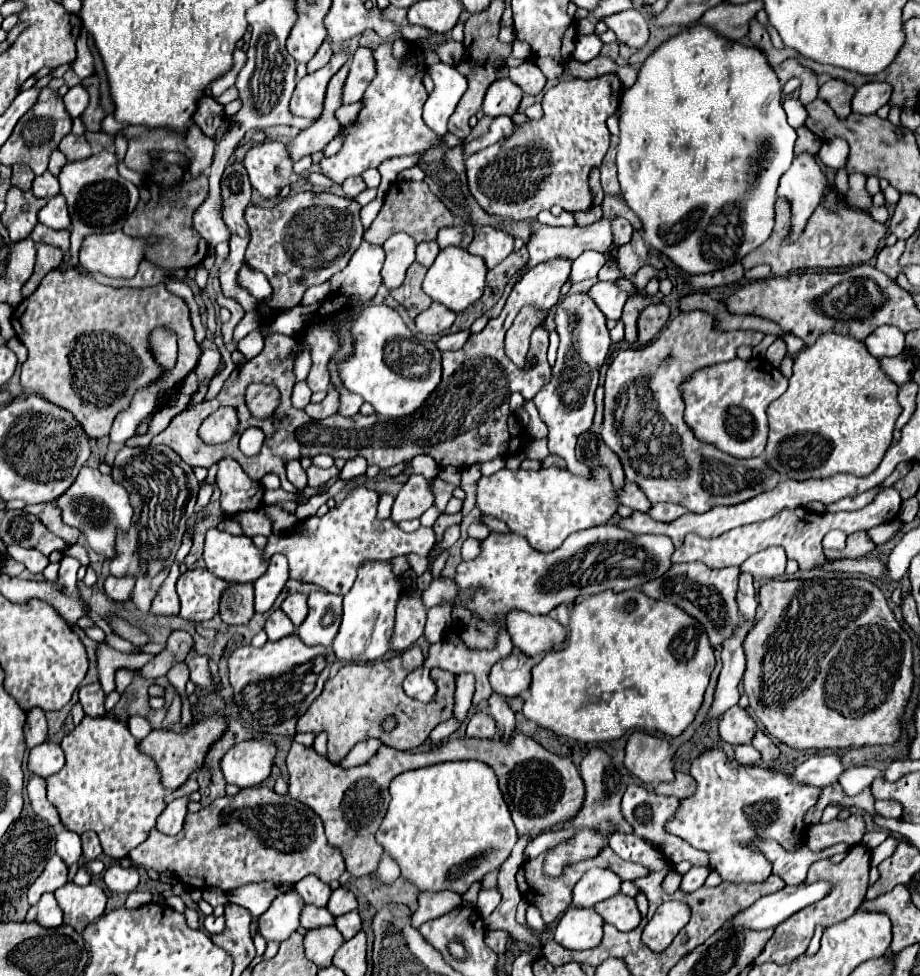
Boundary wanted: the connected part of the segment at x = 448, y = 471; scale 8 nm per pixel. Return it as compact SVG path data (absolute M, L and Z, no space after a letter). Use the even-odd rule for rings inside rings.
M452 466L440 468L440 470L438 470L438 478L442 478L444 482L450 482L450 484L454 484L454 486L460 486L460 482L462 482L460 472L458 472L458 470L452 470Z

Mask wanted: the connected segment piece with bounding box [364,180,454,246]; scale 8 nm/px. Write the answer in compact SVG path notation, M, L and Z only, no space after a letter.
M398 180L390 186L384 198L384 206L380 214L374 218L370 228L364 232L364 240L376 246L382 246L386 242L386 234L396 234L396 232L406 232L414 240L435 240L440 228L452 226L452 212L436 198L426 182L408 182L408 180Z

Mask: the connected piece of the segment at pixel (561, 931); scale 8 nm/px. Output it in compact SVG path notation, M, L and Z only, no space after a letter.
M568 908L560 918L554 940L570 950L594 948L602 940L604 920L594 908Z

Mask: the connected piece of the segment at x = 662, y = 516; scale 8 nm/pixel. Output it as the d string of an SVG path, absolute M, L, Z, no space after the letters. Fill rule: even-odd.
M652 504L652 508L648 510L648 514L658 520L658 522L672 522L674 518L682 516L686 512L686 508L678 506L678 504Z

